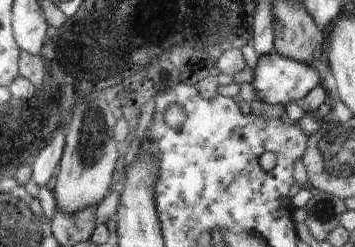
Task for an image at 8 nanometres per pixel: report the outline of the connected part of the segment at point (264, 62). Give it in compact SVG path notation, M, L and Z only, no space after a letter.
M273 51L258 58L250 86L265 103L282 104L286 107L294 100L301 102L304 96L320 84L321 79L320 74L312 66L286 58Z

